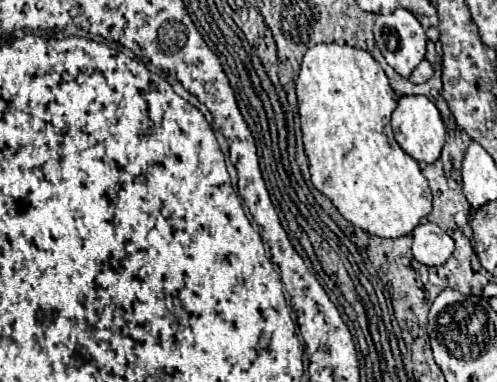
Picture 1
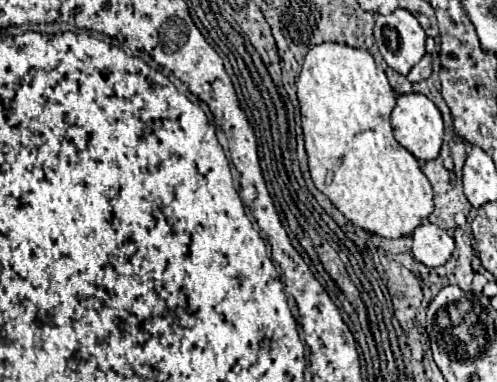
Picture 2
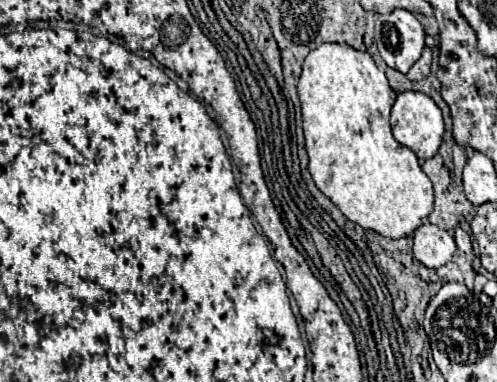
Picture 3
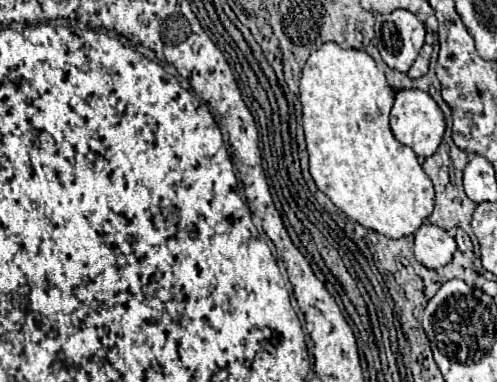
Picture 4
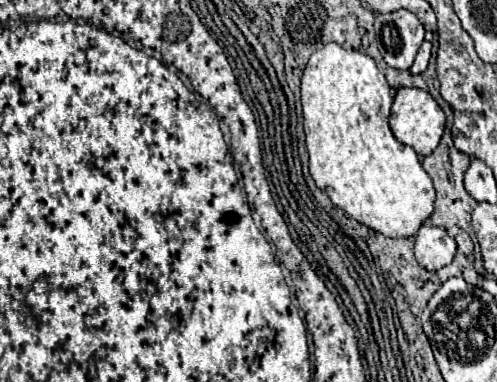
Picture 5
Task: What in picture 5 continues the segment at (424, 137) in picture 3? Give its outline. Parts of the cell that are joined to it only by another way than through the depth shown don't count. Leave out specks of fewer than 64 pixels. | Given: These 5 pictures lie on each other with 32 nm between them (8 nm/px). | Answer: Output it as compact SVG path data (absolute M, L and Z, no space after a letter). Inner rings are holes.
M400 88L396 92L394 104L392 104L392 114L390 114L390 128L392 134L398 142L414 148L414 152L418 156L430 156L444 132L444 124L446 124L446 116L442 112L442 108L436 104L436 100L420 88Z

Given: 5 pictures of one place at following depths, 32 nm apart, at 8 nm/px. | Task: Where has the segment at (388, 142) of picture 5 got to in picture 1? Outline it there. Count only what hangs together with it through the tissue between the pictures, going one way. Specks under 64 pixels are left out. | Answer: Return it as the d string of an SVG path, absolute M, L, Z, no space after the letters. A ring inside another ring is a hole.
M336 42L316 44L302 58L296 80L296 94L302 142L310 160L314 188L328 196L348 222L368 234L380 238L400 238L412 232L420 220L430 214L432 192L428 188L428 180L418 168L418 162L410 158L392 136L390 116L396 110L398 96L392 92L382 66L366 50Z

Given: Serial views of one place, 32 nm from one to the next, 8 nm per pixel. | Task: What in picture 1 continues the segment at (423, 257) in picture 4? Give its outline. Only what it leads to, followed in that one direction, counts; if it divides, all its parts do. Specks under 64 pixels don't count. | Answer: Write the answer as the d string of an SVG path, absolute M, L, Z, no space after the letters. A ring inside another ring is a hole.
M422 222L414 228L412 234L414 234L412 254L420 264L440 266L450 258L454 250L454 240L436 224Z

